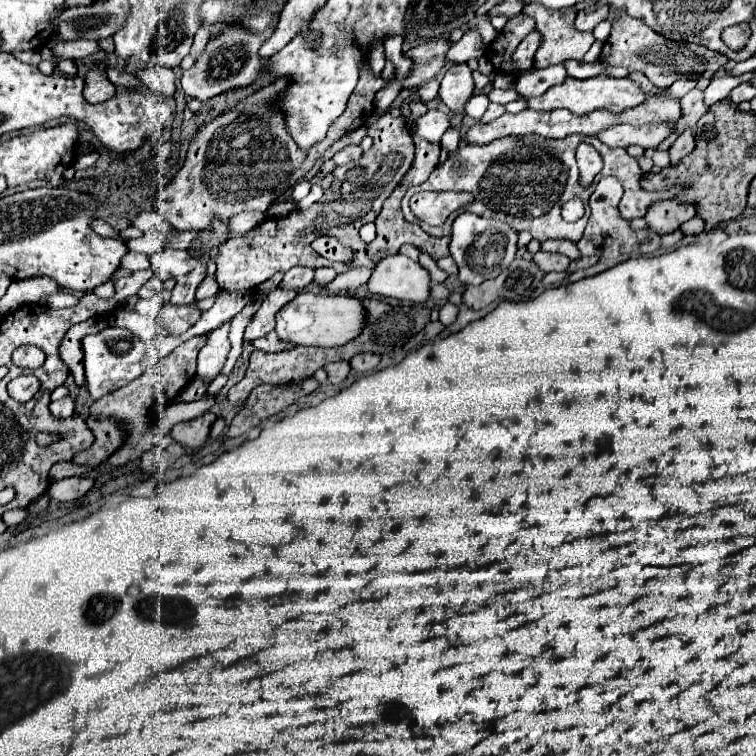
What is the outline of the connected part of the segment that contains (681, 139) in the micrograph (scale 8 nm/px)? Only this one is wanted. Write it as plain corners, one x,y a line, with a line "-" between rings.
684,130
668,150
671,164
678,164
692,148
694,148
694,136
690,130

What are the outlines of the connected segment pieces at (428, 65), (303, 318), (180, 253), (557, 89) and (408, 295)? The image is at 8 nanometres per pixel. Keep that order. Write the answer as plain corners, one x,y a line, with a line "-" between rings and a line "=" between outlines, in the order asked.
448,38
426,40
406,52
406,56
414,62
410,76
404,80
404,88
418,88
430,78
434,78
440,68
446,64
446,52
452,46
=
300,292
276,314
278,338
296,346
324,346
324,348
344,346
362,332
362,326
364,326
364,308
360,300
340,294
330,296
330,294
=
162,248
152,256
154,266
168,266
170,274
176,278
176,286
170,296
170,304
186,306
194,302
194,292
198,284
206,278
206,266
190,256
186,250
=
602,74
602,76
594,76
592,80
574,80
574,78
568,78
566,82
556,84
554,88
548,88
542,96
522,98
522,100
532,110
568,108
574,114
588,114
588,112
592,112
596,108
606,108
606,110
612,110
612,112
622,112
624,108
640,104
644,100
644,94
642,94
638,84
634,84
634,82
626,80
626,78
612,78
612,76
=
398,252
394,256
382,258
376,264
368,280
368,290
372,294
420,304
428,298
430,292
428,282
430,282
428,272
418,262

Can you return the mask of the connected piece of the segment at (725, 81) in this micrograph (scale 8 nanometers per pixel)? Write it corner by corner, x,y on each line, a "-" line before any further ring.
752,72
742,74
742,76
720,76
720,74
714,74
710,84
708,84
708,88
704,90
704,104
712,106
712,104
716,104
720,100
726,100
732,88
736,88
742,82
748,82
750,78
752,78

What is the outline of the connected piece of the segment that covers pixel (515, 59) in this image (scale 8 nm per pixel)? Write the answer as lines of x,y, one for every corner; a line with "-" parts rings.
530,32
520,44
518,48
514,50
514,56
510,58
512,64
514,64
514,72
518,70
528,70
532,64
534,64
534,52
540,44
540,34
538,32

